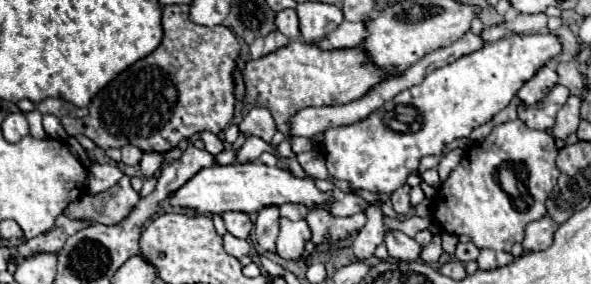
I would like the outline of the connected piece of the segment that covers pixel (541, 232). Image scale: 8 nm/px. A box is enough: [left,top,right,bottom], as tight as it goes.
[523,217,557,251]

